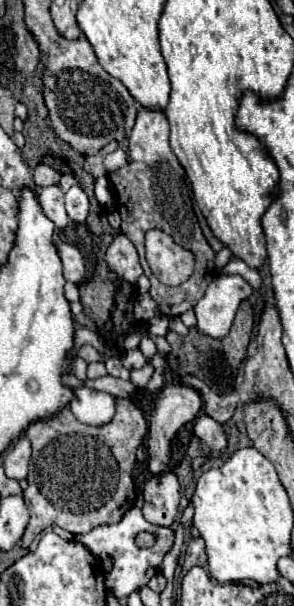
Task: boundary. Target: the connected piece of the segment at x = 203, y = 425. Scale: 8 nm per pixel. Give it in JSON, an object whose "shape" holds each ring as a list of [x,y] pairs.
{"shape":[[[201,414],[197,418],[193,430],[195,430],[195,436],[199,436],[215,454],[225,450],[227,440],[225,440],[225,434],[223,434],[223,426],[217,420],[213,420],[211,416]]]}

